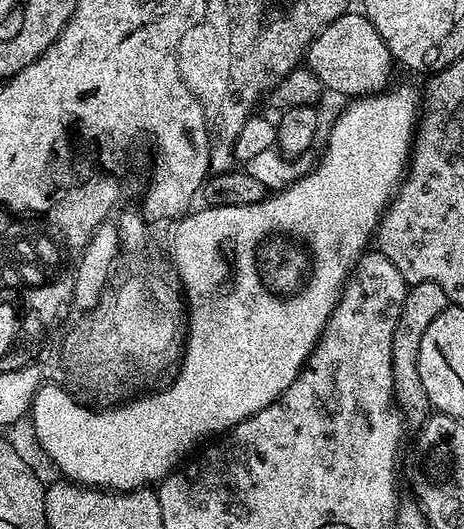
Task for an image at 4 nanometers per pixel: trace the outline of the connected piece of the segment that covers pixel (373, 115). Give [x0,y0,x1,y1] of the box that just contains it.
[30,83,422,492]

